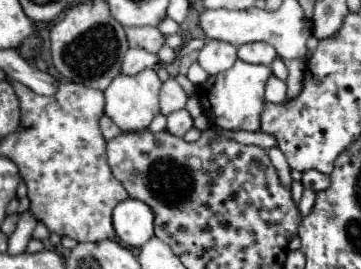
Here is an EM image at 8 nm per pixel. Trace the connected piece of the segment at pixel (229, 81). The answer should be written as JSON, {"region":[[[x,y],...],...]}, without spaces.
{"region":[[[236,61],[228,71],[222,71],[220,75],[208,77],[206,83],[196,87],[196,95],[202,103],[202,109],[206,117],[210,119],[212,127],[216,129],[228,129],[228,131],[260,131],[260,115],[264,111],[264,87],[270,79],[272,69],[268,65],[250,65],[244,61]]]}

